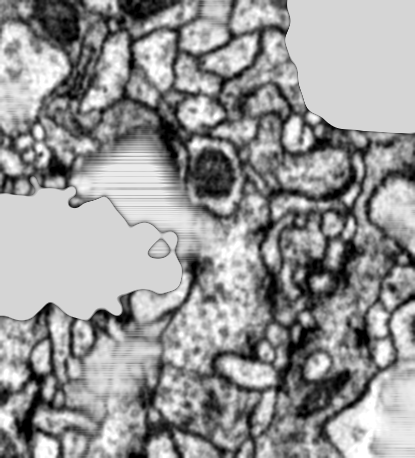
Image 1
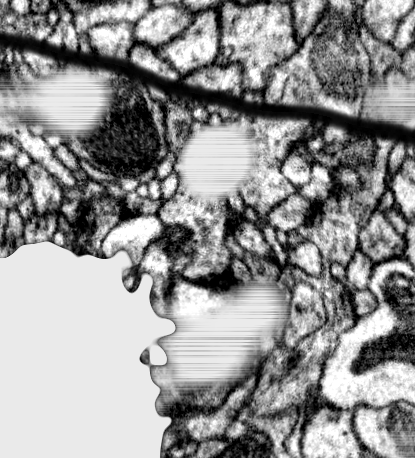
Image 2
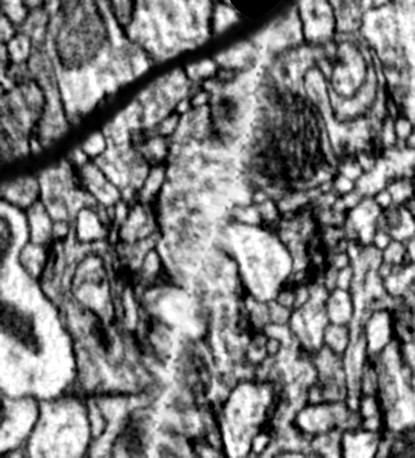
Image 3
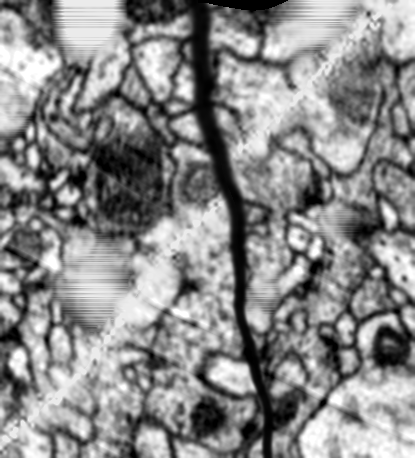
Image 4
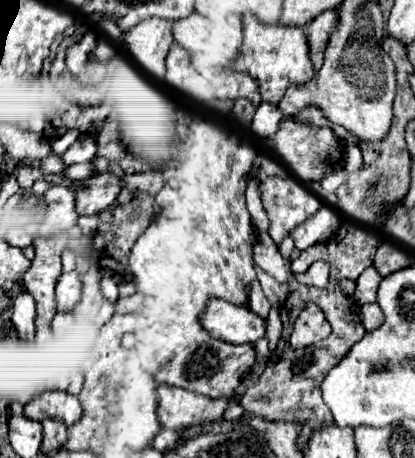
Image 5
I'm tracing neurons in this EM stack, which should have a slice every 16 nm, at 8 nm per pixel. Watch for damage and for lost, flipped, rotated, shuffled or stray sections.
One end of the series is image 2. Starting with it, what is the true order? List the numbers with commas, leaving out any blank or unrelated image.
2, 3, 5, 4, 1

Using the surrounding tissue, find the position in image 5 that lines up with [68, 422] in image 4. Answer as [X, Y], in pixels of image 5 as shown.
[56, 405]

